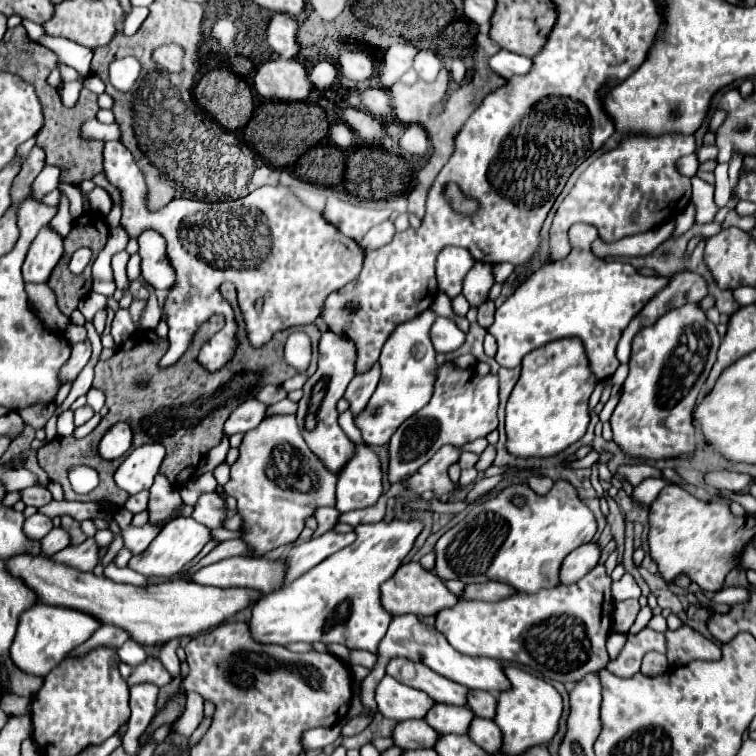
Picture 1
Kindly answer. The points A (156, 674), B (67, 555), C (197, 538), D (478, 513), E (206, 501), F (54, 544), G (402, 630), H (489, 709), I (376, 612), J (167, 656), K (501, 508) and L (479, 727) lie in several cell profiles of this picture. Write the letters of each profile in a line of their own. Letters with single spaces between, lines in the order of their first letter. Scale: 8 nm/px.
A
B
C
D K
E
F
G
H
I
J
L

